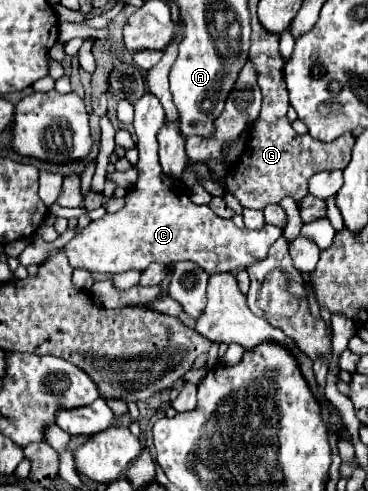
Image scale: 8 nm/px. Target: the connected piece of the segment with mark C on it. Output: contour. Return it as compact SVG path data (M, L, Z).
M146 93L136 105L134 105L134 129L136 129L136 147L140 151L138 159L138 183L128 191L126 205L116 211L116 213L106 213L98 221L92 221L88 227L84 227L70 243L66 243L60 249L54 249L46 255L46 261L54 257L56 253L64 253L74 269L86 269L90 273L108 273L108 275L118 275L126 271L144 271L150 263L162 263L170 265L174 261L192 261L200 265L206 273L220 273L220 271L238 271L246 269L248 265L254 265L262 261L268 255L270 245L280 237L282 229L276 225L264 225L262 229L248 229L242 227L238 229L230 219L222 219L208 205L196 205L190 201L186 185L178 179L172 179L164 175L160 161L158 161L158 131L164 125L164 109L158 101L156 95Z

